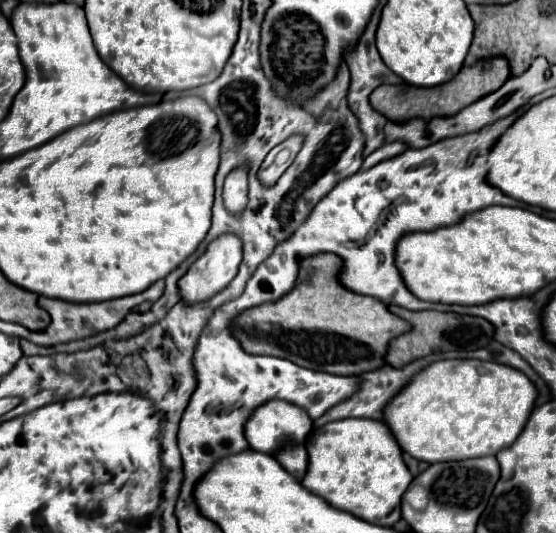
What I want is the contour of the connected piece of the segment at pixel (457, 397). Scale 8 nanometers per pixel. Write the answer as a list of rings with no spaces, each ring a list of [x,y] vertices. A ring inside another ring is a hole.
[[[438,360],[418,372],[410,380],[410,386],[392,398],[390,406],[386,406],[386,424],[398,440],[400,448],[416,460],[434,464],[462,458],[494,456],[498,450],[514,444],[514,438],[518,438],[522,426],[526,424],[526,418],[534,408],[536,396],[536,386],[516,368],[482,360]]]

